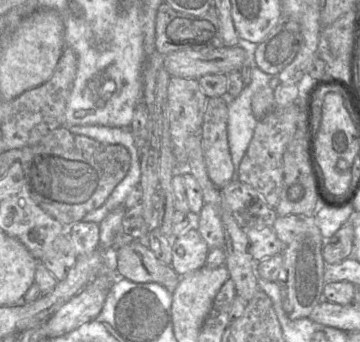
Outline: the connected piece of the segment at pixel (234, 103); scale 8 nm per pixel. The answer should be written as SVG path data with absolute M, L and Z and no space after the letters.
M254 67L250 84L244 86L238 97L228 99L228 143L234 165L232 181L239 179L241 160L249 147L259 121L252 111L252 97L265 86L275 89L279 84L280 80L277 75L269 75L260 68Z

